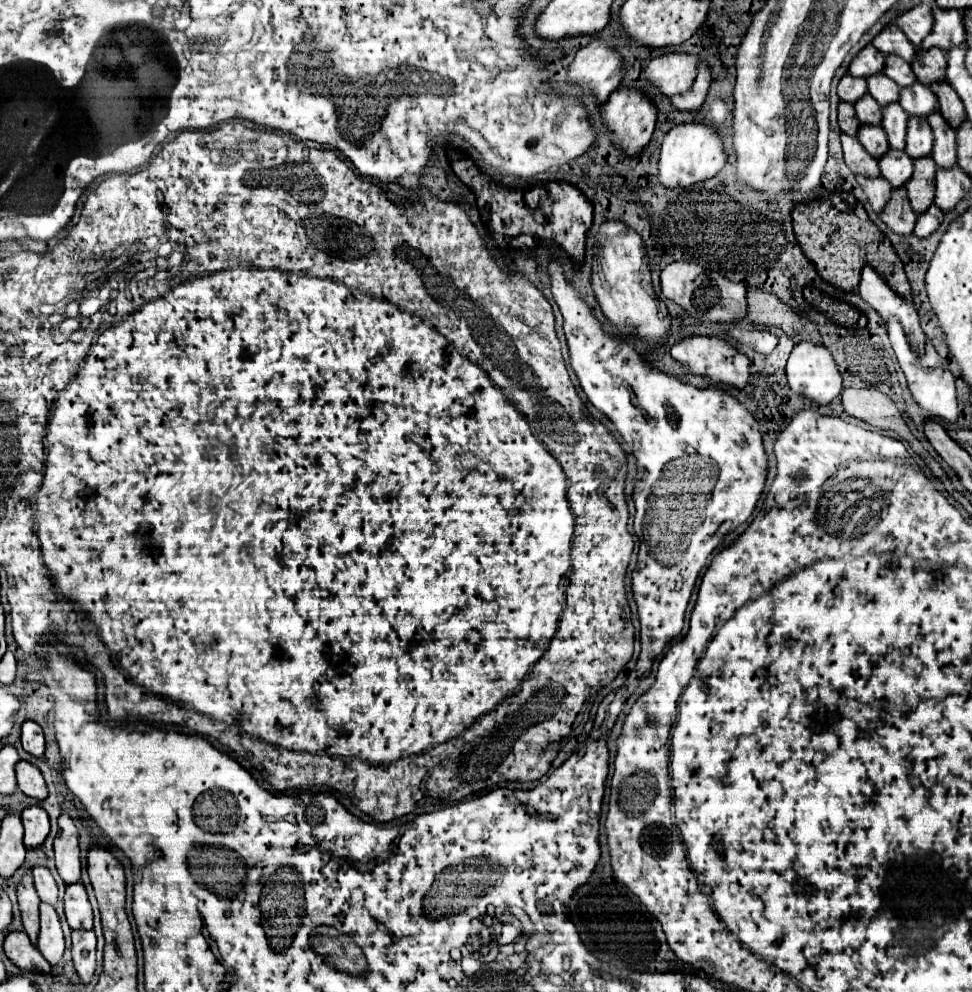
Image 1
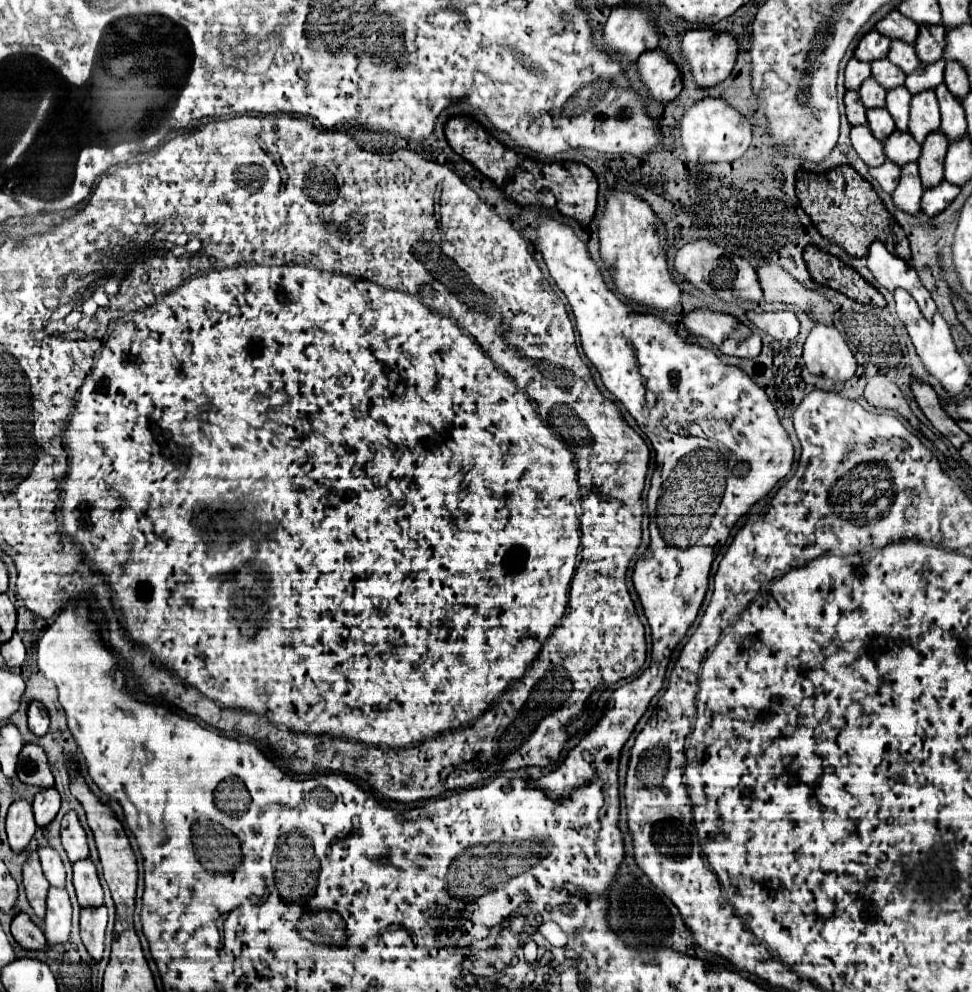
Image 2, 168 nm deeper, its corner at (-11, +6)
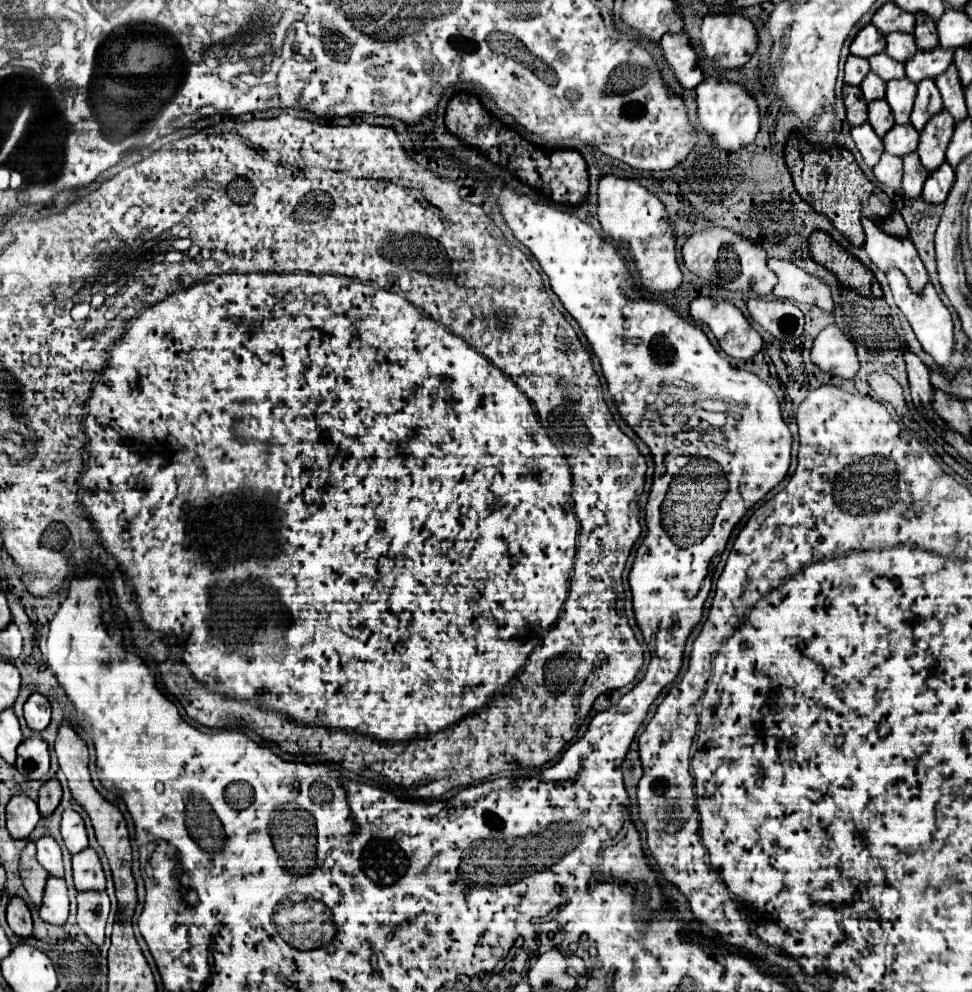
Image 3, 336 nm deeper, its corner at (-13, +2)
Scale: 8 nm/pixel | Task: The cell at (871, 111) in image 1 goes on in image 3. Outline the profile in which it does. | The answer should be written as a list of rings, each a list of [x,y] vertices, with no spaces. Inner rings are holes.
[[[873,71],[863,79],[861,89],[863,89],[863,95],[867,101],[885,99],[885,81],[881,77],[877,77]]]

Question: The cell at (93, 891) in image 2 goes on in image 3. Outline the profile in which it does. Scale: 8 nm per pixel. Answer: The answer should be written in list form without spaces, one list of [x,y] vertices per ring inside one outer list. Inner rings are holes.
[[[93,847],[73,855],[73,879],[77,891],[105,891],[105,873]]]

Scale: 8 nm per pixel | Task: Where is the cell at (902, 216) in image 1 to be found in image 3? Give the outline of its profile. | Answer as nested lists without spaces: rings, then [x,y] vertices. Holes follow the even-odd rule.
[[[913,153],[913,155],[905,155],[903,157],[903,163],[905,163],[905,175],[903,175],[903,191],[907,197],[913,197],[917,199],[923,191],[923,183],[927,179],[927,171],[921,167],[921,161],[919,161],[919,155]]]

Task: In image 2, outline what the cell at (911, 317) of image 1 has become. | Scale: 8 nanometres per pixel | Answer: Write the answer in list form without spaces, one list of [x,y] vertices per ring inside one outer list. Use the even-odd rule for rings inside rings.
[[[875,241],[869,247],[867,267],[873,273],[873,277],[887,291],[893,293],[895,289],[905,289],[917,301],[917,305],[919,305],[921,313],[927,317],[927,321],[933,319],[933,315],[937,311],[935,301],[931,299],[929,291],[921,285],[921,281],[917,277],[917,271],[913,269],[913,265],[909,265],[903,259],[891,255],[881,241]]]

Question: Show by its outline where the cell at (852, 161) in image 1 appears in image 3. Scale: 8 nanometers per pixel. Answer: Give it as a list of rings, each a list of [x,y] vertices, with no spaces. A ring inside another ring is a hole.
[[[863,123],[859,127],[851,127],[851,135],[853,135],[853,139],[857,143],[857,149],[861,151],[865,163],[869,167],[875,167],[885,149],[883,149],[883,141],[875,135],[873,127],[869,123]]]

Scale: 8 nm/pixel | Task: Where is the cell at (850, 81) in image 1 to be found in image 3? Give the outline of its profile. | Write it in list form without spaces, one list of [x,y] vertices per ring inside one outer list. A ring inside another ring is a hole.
[[[849,55],[847,63],[845,63],[845,83],[849,85],[861,85],[861,81],[865,79],[865,75],[869,73],[869,61]]]

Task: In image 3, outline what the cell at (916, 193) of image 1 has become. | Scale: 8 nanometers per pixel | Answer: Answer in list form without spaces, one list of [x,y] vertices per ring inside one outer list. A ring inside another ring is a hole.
[[[941,111],[941,115],[935,115],[923,127],[917,153],[927,171],[935,171],[945,161],[945,151],[951,141],[953,127],[955,127],[955,119],[951,119],[947,111]]]

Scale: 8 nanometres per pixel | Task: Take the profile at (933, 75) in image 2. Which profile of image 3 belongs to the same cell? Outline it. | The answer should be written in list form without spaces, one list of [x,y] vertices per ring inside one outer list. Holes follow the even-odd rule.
[[[935,47],[933,51],[917,51],[909,63],[905,63],[907,75],[913,83],[919,83],[925,77],[939,77],[953,63],[953,51],[943,51],[943,47]]]

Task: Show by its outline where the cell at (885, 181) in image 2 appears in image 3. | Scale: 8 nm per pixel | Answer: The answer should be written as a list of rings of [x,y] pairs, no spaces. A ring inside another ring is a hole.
[[[883,153],[877,167],[873,167],[873,173],[879,179],[879,183],[893,187],[893,189],[899,189],[901,179],[903,179],[903,159],[889,155],[889,153]]]

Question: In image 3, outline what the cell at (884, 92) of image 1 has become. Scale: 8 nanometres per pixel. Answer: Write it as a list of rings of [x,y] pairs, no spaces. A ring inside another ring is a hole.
[[[877,53],[877,55],[869,57],[869,63],[871,63],[871,71],[877,73],[883,81],[905,77],[905,63],[895,61],[885,53]]]

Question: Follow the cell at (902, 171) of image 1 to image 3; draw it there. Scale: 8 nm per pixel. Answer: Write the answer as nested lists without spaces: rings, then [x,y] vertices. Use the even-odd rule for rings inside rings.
[[[911,123],[907,125],[893,125],[891,131],[887,131],[887,135],[883,137],[885,143],[885,151],[897,157],[905,157],[907,153],[917,151],[919,145],[919,133],[917,129],[913,129]]]

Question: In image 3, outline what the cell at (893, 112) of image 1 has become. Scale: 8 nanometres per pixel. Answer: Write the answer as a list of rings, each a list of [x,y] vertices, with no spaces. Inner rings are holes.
[[[907,77],[887,83],[885,99],[891,105],[895,123],[909,123],[915,93],[917,93],[917,85],[913,81],[909,81]]]

